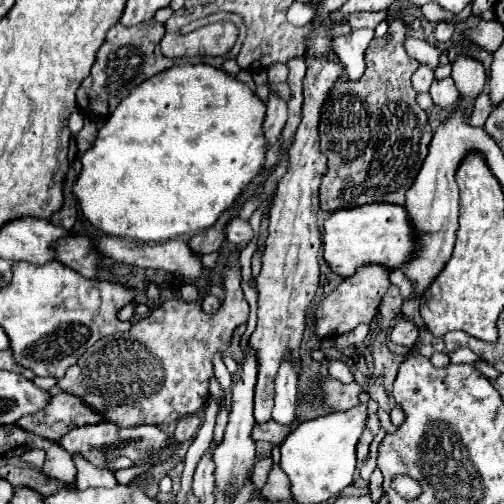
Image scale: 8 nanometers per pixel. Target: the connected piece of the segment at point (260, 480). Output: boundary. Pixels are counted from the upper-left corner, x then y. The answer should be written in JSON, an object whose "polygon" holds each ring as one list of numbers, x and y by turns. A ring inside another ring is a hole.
{"polygon":[[262,459,262,461,256,465,254,477,252,477,252,481,256,483,256,487,262,487,262,485,266,483,266,475,268,475,270,469,272,469,272,459]]}

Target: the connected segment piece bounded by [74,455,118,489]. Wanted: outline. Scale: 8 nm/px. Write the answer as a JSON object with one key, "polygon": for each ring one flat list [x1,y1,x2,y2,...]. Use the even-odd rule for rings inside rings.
{"polygon":[[76,455,74,457,74,465,80,473,80,489,88,489,88,487,116,487,118,481,116,477,106,471,106,469,96,469,96,465,92,465,90,461,84,461,84,457]]}

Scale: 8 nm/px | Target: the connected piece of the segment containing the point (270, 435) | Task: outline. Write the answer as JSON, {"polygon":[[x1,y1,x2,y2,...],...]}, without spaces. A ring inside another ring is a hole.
{"polygon":[[268,421,262,425,254,425,252,439,266,439,272,445,280,445,290,433,290,425,280,425,276,421]]}

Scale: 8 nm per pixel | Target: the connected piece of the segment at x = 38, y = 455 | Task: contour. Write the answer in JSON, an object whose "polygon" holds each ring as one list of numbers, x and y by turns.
{"polygon":[[30,449,26,455,22,455,22,459,28,463,28,465,34,465,34,467,42,467,42,463,44,463,44,451,40,451,40,449]]}

